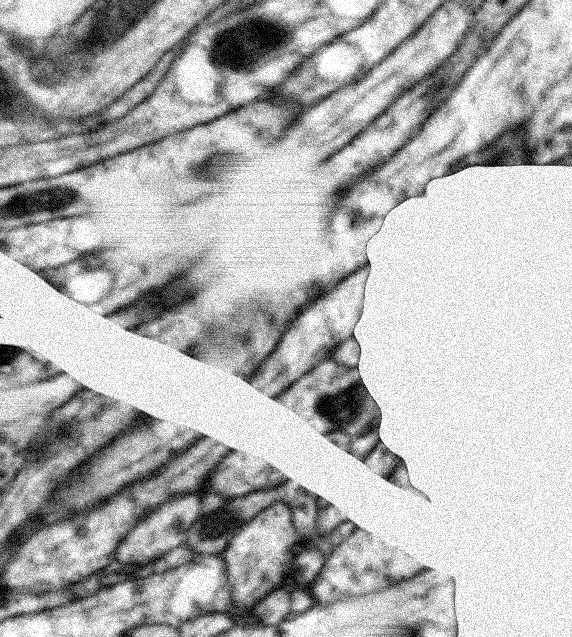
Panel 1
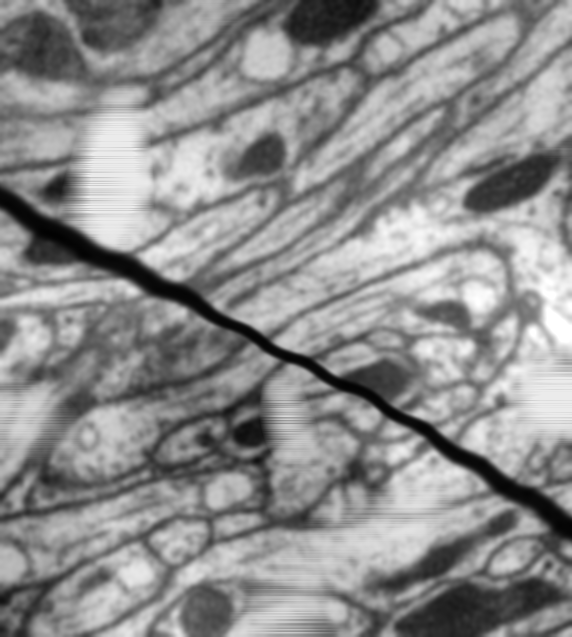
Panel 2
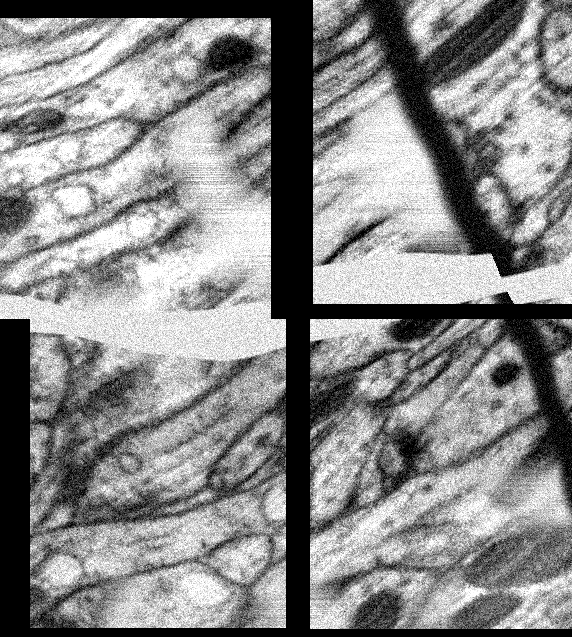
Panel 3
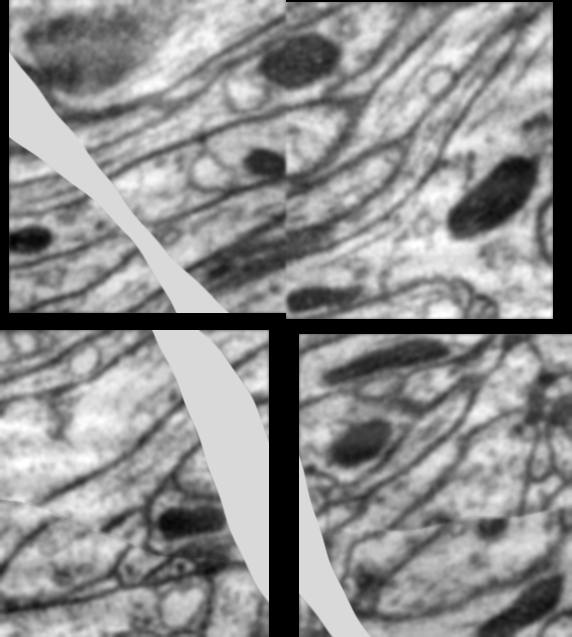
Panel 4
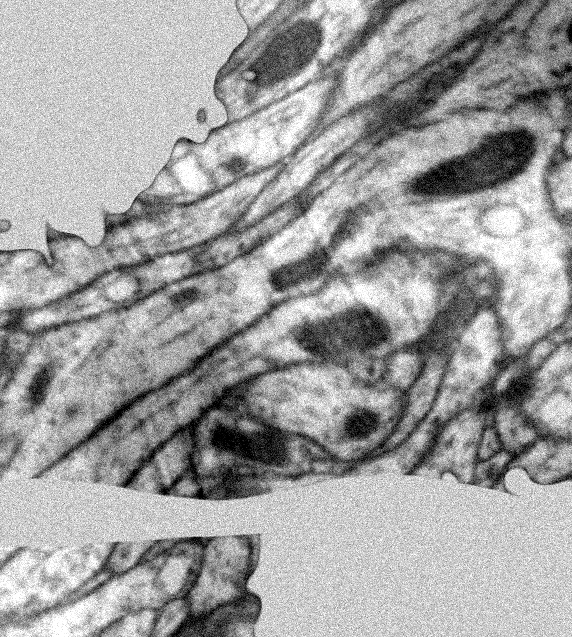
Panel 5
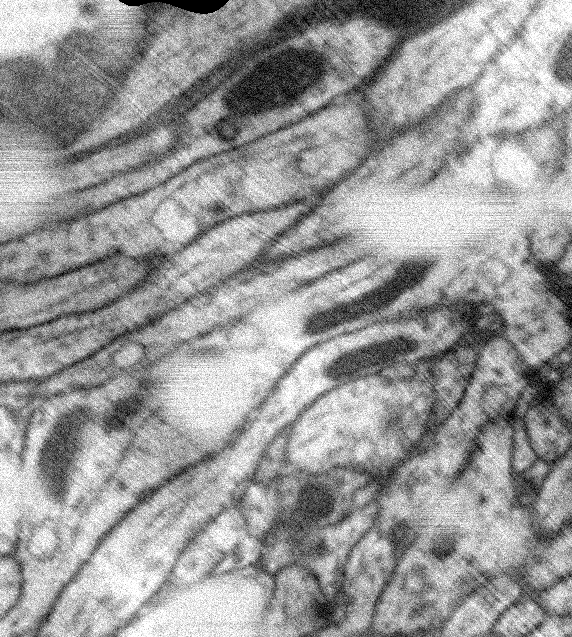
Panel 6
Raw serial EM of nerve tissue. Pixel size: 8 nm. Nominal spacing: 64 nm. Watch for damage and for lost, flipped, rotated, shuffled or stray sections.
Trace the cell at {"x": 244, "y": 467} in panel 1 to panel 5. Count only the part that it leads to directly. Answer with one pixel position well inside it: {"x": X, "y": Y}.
{"x": 351, "y": 422}

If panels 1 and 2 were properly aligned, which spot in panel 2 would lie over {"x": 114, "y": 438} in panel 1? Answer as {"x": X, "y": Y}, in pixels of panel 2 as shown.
{"x": 160, "y": 344}

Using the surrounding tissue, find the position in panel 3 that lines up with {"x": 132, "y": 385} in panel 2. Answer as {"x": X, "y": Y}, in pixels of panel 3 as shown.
{"x": 169, "y": 405}

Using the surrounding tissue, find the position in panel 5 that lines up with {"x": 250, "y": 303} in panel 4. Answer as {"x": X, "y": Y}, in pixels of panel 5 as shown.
{"x": 222, "y": 288}

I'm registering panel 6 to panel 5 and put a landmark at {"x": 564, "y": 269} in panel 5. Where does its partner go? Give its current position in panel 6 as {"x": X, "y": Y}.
{"x": 551, "y": 307}

